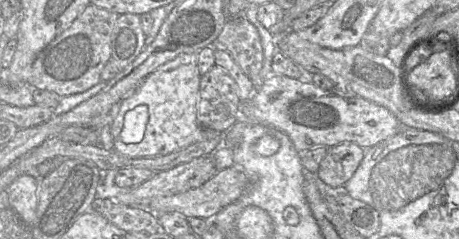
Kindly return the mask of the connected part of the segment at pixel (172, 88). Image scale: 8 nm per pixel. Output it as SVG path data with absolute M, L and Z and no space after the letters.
M195 52L181 54L158 67L113 111L113 121L109 126L114 150L131 158L146 158L167 155L200 141L204 129L197 119L200 79L198 53Z

